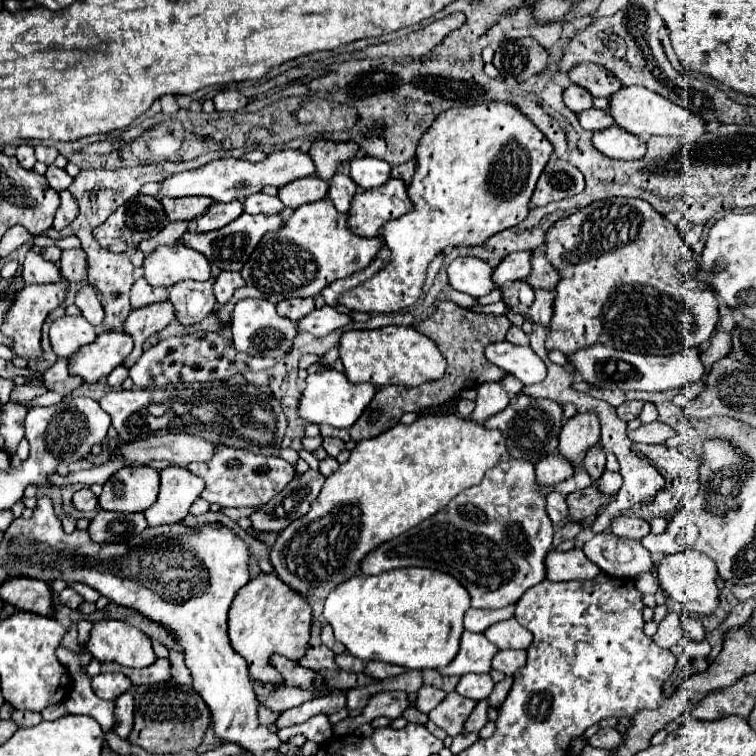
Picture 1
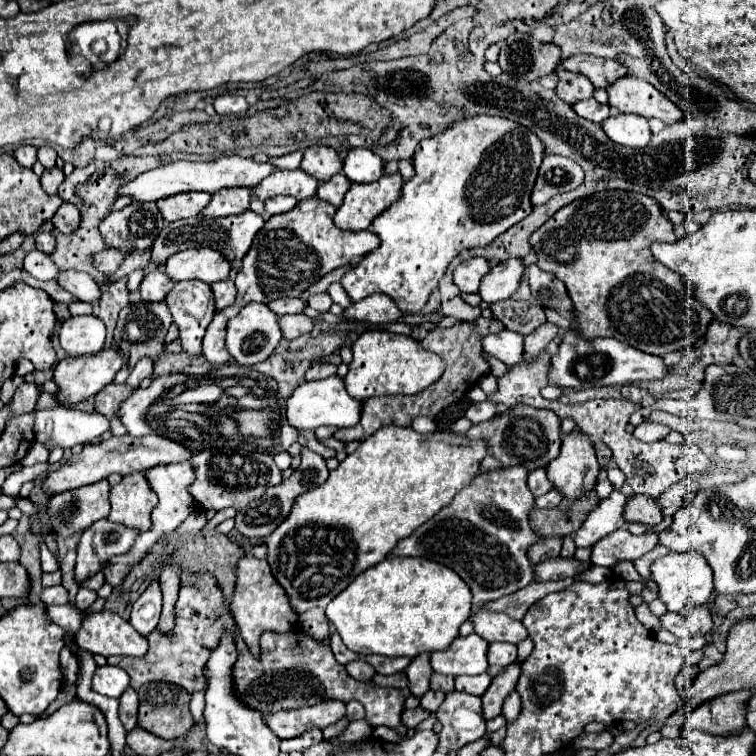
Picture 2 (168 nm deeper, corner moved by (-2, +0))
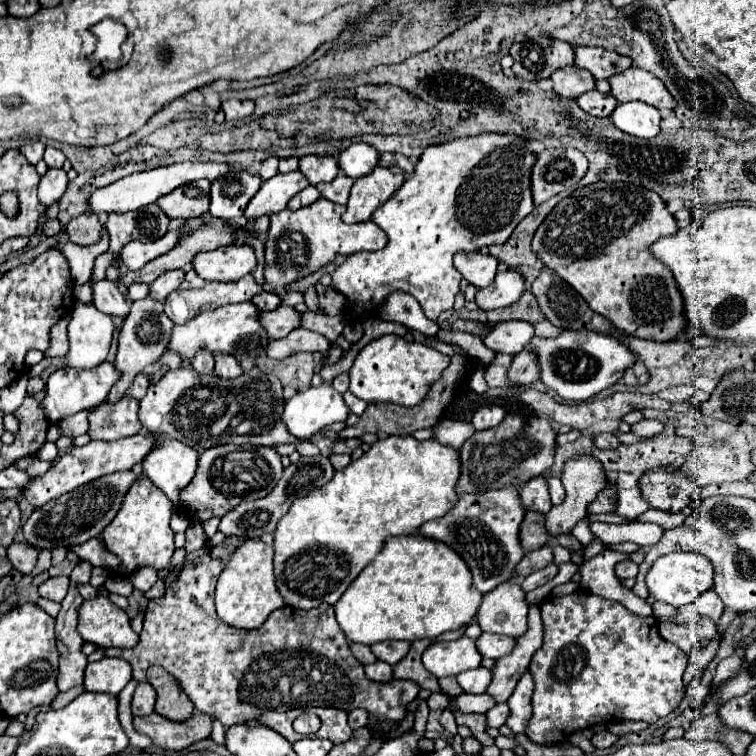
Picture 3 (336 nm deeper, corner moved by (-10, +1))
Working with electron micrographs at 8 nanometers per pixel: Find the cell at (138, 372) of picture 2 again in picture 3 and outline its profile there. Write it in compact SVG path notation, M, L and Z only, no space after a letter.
M137 374L137 376L135 376L135 380L133 380L133 384L127 388L125 396L135 398L135 400L141 400L141 398L143 398L143 394L147 392L147 388L149 388L149 378L147 378L145 374Z

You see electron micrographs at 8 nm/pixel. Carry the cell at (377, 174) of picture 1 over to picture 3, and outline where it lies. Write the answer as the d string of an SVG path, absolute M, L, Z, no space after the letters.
M355 142L347 150L339 154L339 168L349 176L349 178L361 178L363 174L369 174L377 166L379 152L365 144L365 142Z

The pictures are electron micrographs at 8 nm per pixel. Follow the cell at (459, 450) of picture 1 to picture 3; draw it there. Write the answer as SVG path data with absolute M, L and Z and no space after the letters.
M387 436L387 438L381 438L377 440L377 444L371 446L369 452L365 452L359 460L353 460L349 466L345 466L343 470L335 472L335 476L321 488L309 492L307 496L303 498L297 498L289 512L283 516L283 520L279 520L279 526L275 530L275 584L277 584L277 590L279 594L283 596L285 604L291 606L291 608L299 608L299 610L311 610L323 602L327 604L335 604L341 594L349 588L349 584L359 576L359 572L379 554L383 542L387 536L401 536L401 534L413 534L417 532L427 520L435 520L443 514L447 514L451 510L451 506L457 502L457 494L455 494L455 482L459 478L459 454L455 454L455 450L451 450L449 446L441 446L439 442L435 442L433 438L431 440L415 440L413 436Z

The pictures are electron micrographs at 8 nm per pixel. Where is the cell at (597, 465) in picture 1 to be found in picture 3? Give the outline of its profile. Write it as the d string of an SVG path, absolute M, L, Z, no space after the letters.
M603 432L603 434L595 434L593 442L597 448L611 448L611 446L619 444L619 438L613 432Z

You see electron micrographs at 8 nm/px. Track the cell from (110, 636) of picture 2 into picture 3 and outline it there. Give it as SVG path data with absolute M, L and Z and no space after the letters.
M99 586L95 598L83 600L77 610L77 632L85 642L93 642L99 648L135 646L135 642L139 642L139 636L133 632L129 616L125 614L125 610L115 606L109 600L109 592L105 592L107 588Z

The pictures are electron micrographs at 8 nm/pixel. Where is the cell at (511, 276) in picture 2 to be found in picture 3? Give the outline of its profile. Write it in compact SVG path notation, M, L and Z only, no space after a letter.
M507 270L503 274L497 274L493 284L487 288L477 290L477 306L481 310L493 310L493 308L501 308L501 306L509 306L513 302L519 300L519 296L523 294L525 286L523 286L523 278L517 270Z

